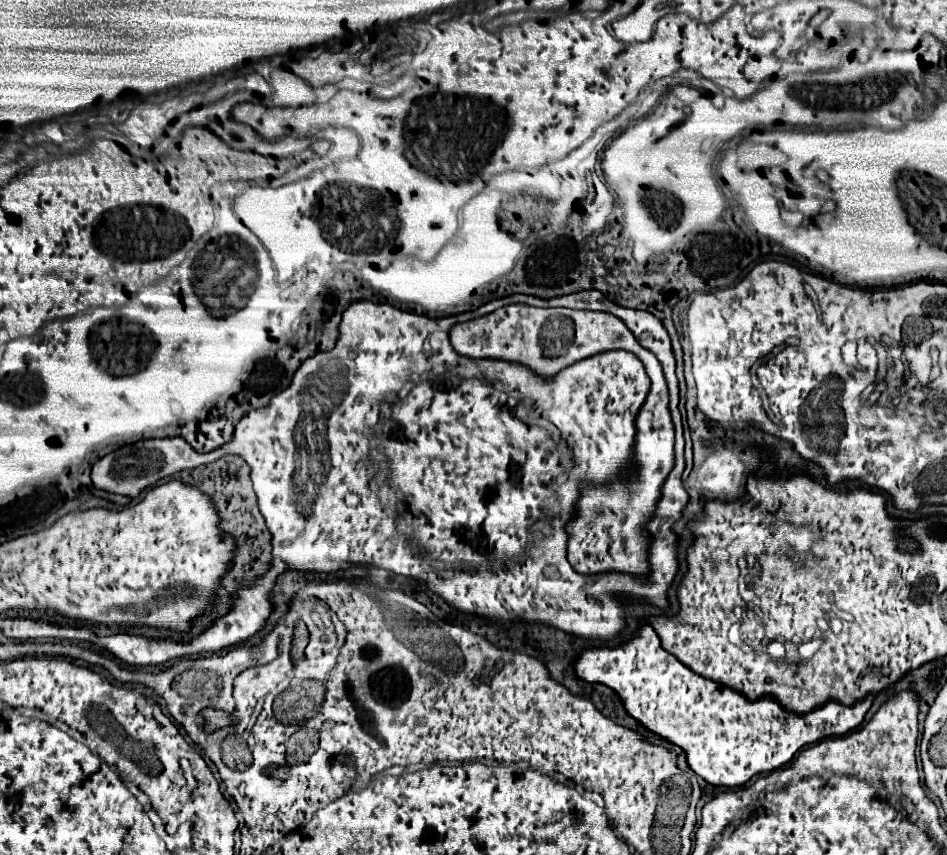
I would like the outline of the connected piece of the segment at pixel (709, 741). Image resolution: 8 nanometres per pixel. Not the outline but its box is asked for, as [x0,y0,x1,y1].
[575,626,873,786]

